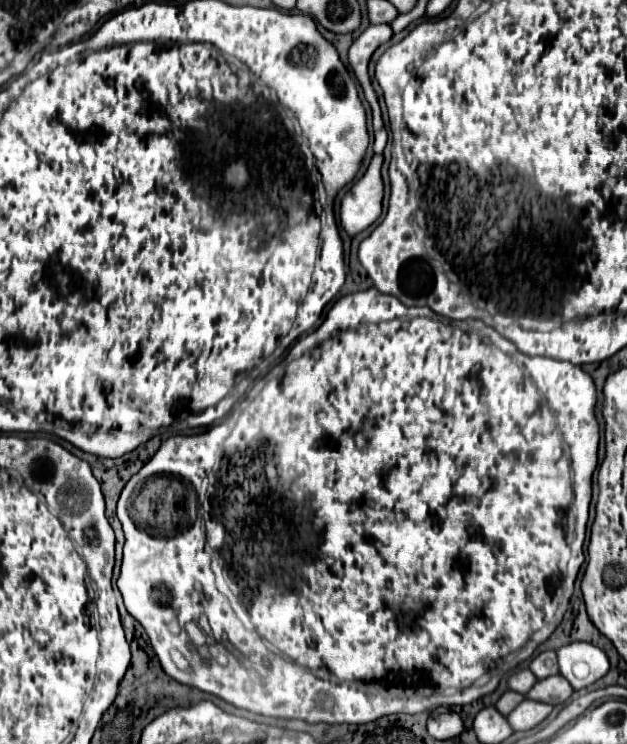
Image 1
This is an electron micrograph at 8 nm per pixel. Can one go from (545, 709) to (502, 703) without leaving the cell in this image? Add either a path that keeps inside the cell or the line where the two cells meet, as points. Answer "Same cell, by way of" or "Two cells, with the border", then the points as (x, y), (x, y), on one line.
Two cells, with the border (507, 717), (521, 702), (523, 702), (523, 700), (526, 699)

